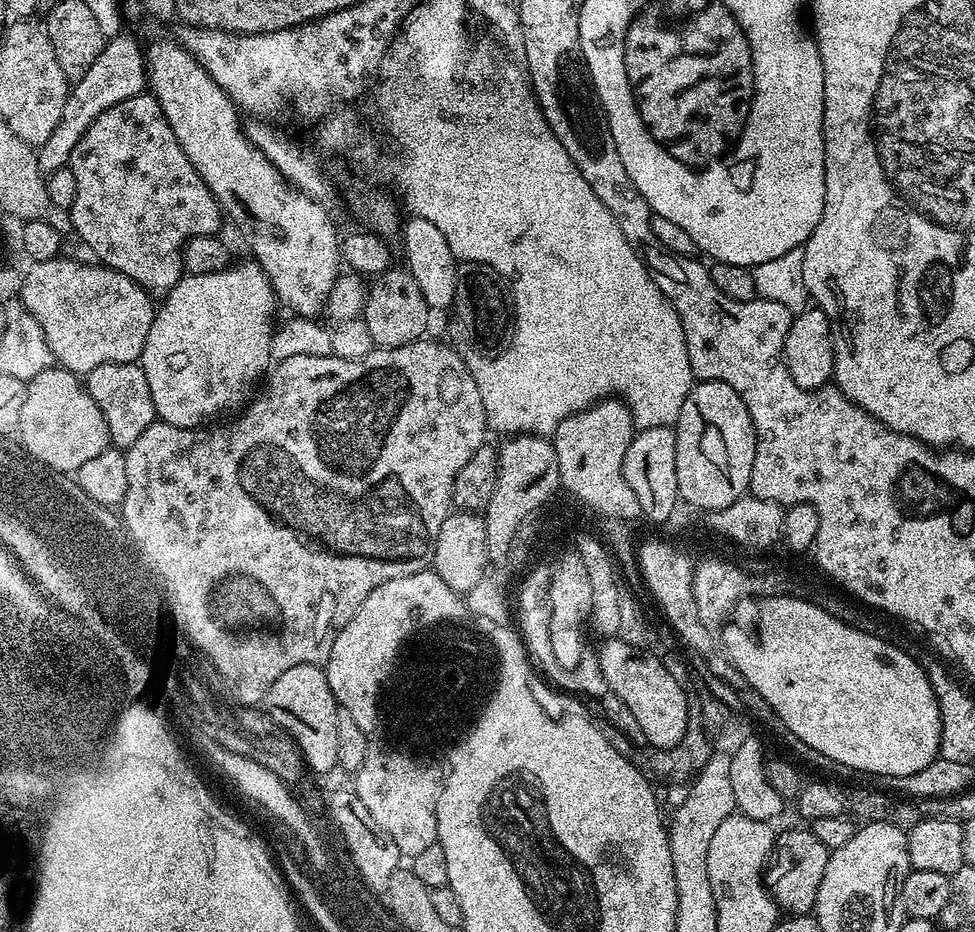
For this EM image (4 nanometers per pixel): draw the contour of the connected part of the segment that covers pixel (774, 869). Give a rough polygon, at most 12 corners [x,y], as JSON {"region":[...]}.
{"region":[[807,827],[775,837],[762,877],[785,913],[816,907],[830,849]]}

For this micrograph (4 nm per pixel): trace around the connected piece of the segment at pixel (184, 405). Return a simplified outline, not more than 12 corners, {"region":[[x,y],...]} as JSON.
{"region":[[260,264],[187,275],[140,359],[157,417],[243,405],[271,359]]}

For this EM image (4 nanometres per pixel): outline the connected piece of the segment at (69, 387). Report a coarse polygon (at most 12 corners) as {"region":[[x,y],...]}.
{"region":[[77,373],[28,384],[18,433],[40,464],[75,473],[110,444]]}

